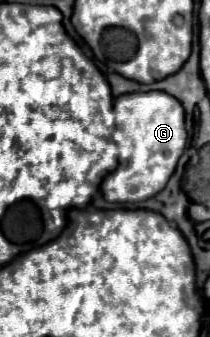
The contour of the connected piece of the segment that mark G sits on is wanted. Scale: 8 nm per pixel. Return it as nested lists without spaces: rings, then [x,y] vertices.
[[[132,92],[114,102],[116,130],[112,140],[120,144],[124,162],[102,182],[102,194],[108,202],[140,202],[158,194],[172,176],[178,156],[184,152],[188,132],[184,126],[182,104],[166,92]]]

